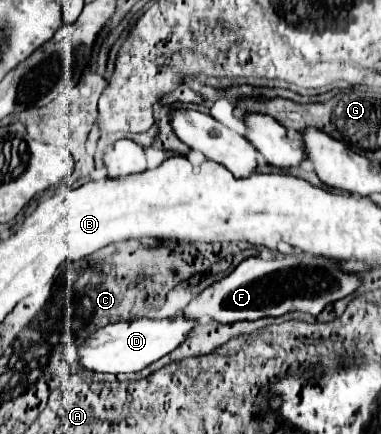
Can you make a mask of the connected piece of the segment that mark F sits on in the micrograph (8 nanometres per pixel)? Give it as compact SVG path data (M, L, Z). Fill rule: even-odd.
M291 255L283 261L265 261L261 257L249 257L237 265L237 269L209 285L195 299L191 299L181 315L185 319L201 321L215 319L219 323L235 323L235 321L253 321L265 315L285 315L287 311L305 311L317 317L325 305L339 301L351 295L361 285L357 275L341 271L333 261L325 257L307 257L307 255Z

